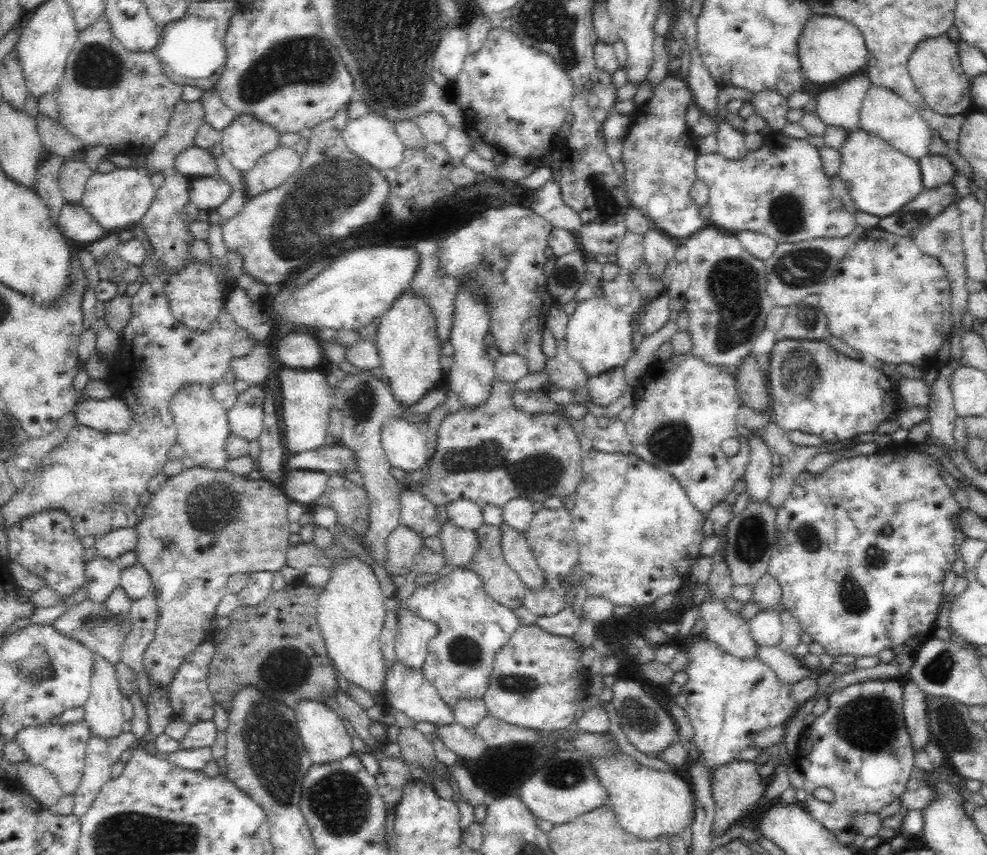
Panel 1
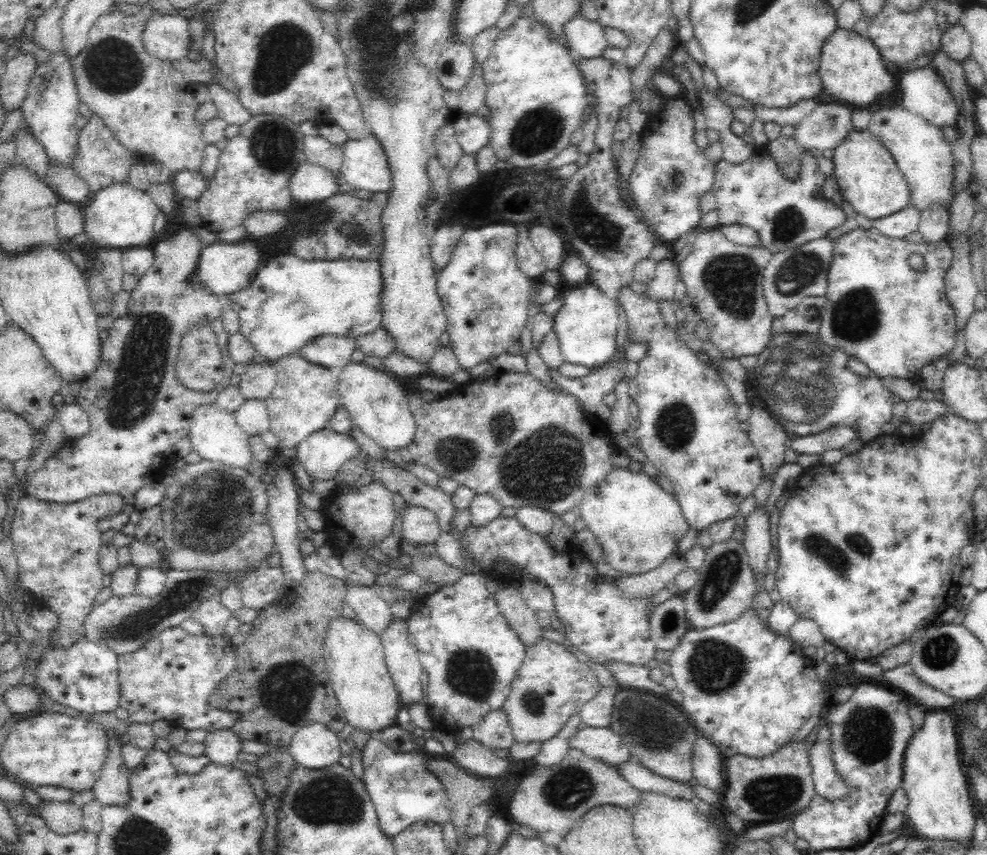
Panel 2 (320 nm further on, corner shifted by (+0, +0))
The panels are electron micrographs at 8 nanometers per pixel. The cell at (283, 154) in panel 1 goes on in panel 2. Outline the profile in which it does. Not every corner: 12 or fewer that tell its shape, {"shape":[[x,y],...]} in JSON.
{"shape":[[304,161],[290,175],[296,201],[318,202],[340,192],[337,176]]}

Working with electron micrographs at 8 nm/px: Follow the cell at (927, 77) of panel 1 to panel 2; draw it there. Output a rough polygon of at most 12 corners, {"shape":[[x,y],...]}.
{"shape":[[934,68],[904,71],[902,108],[955,128],[958,105]]}

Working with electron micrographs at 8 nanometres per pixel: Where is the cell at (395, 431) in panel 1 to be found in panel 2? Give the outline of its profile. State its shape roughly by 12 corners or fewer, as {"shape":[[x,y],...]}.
{"shape":[[341,368],[339,406],[383,449],[414,439],[401,379]]}

